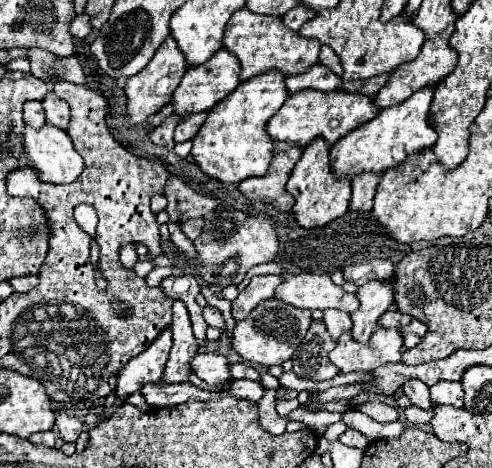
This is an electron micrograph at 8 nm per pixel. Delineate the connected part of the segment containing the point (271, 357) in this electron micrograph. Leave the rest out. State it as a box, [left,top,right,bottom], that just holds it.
[230,299,310,365]

